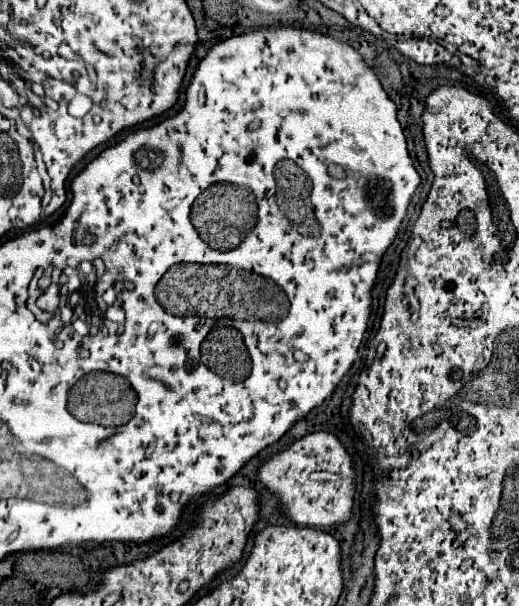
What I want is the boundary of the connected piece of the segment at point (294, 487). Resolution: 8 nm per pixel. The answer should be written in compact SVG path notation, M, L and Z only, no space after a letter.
M314 432L296 440L288 450L274 456L258 470L258 480L280 498L284 512L298 526L336 526L346 524L352 518L354 488L356 488L356 472L352 466L352 456L348 454L346 446L330 432Z

